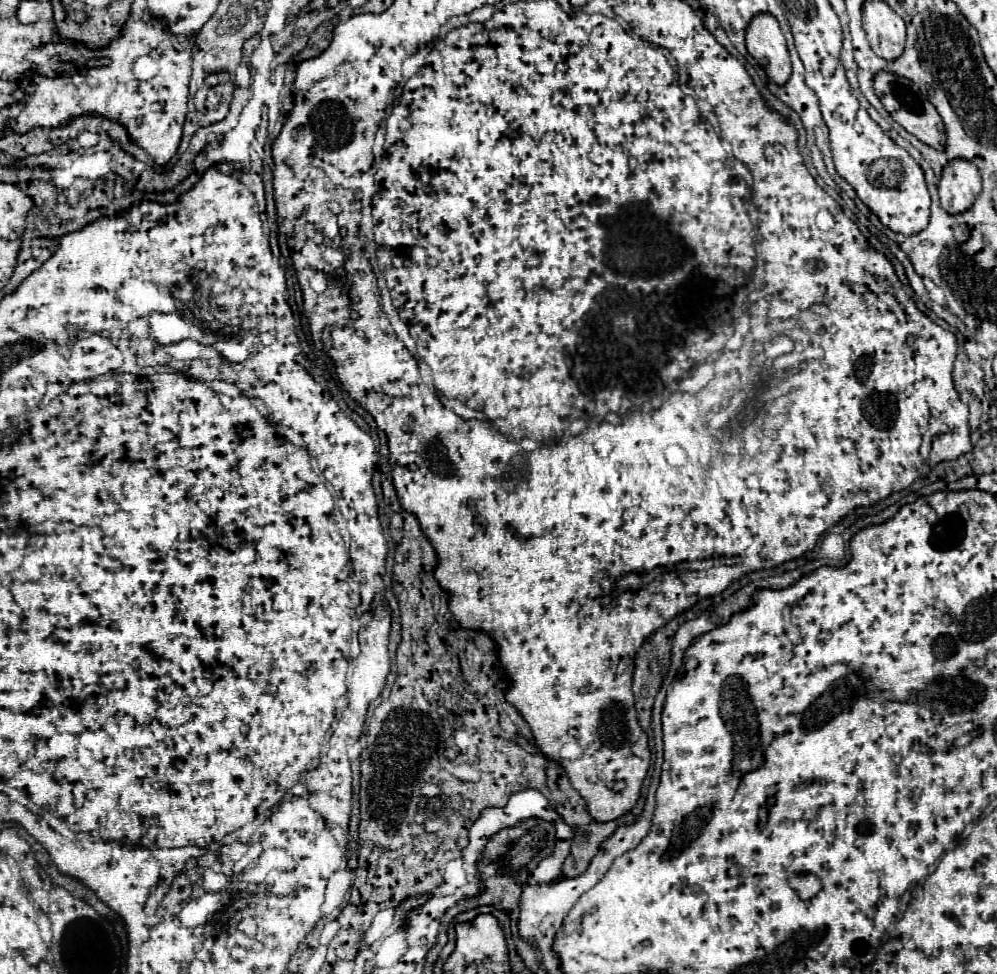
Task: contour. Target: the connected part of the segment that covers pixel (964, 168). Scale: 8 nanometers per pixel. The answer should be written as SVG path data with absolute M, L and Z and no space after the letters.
M965 158L949 160L941 170L937 190L941 206L949 214L967 210L975 202L975 196L981 192L981 176L977 166Z

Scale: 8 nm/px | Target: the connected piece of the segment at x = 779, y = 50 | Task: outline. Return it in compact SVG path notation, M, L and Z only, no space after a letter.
M763 12L751 18L745 44L747 52L759 62L773 82L783 84L783 80L791 76L791 60L785 46L785 36L779 28L779 22L771 14Z

